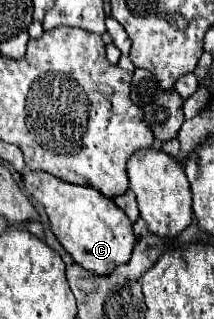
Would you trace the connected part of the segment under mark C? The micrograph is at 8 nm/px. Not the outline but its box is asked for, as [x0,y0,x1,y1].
[23,171,135,275]

